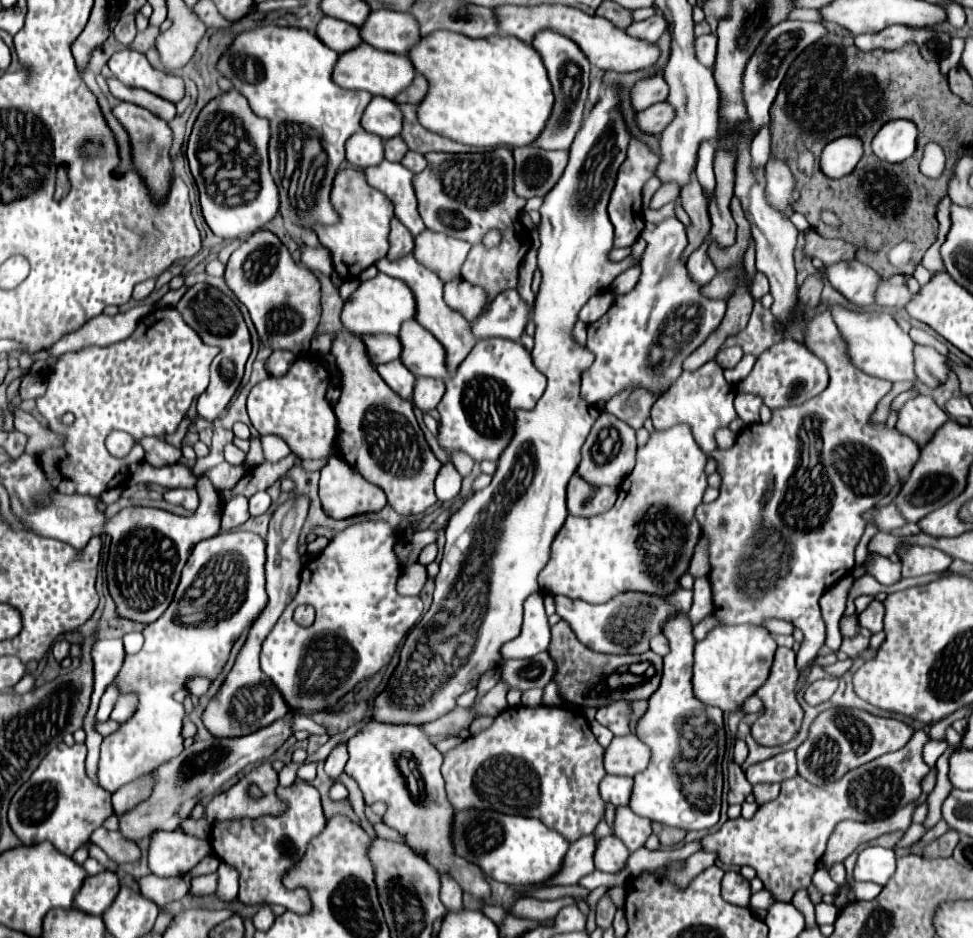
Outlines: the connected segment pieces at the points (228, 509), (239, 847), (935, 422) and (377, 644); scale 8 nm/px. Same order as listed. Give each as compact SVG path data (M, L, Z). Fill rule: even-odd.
M235 495L224 504L221 516L221 529L231 531L239 525L243 525L249 519L247 511L247 499L243 495Z
M297 781L291 787L277 787L277 797L287 803L287 809L279 817L257 817L229 821L229 825L215 825L211 833L211 847L221 861L239 869L239 899L243 903L275 903L293 913L307 915L313 909L307 887L289 891L283 887L281 879L303 859L309 841L325 829L327 819L321 809L319 791L305 781Z
M917 395L901 407L895 427L899 433L909 435L919 447L925 447L947 419L947 413L931 397Z
M365 519L339 531L329 545L315 557L311 557L301 571L301 585L293 601L281 613L277 625L271 629L261 649L261 671L273 681L285 703L295 715L315 715L337 705L357 683L373 677L383 669L399 649L407 631L419 621L423 613L423 601L419 597L403 597L395 585L401 575L401 561L395 547L401 543L399 529L383 519ZM299 605L315 607L315 623L301 627L293 621L293 611Z

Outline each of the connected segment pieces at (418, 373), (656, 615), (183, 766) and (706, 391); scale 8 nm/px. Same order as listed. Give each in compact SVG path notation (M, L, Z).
M409 321L399 333L403 345L401 361L415 377L433 377L445 381L449 377L445 347L417 321Z
M679 589L673 593L673 601L657 601L657 597L641 595L641 593L621 593L603 605L591 605L585 601L575 601L569 597L555 597L557 615L571 625L577 639L593 651L599 653L645 653L649 651L649 637L659 633L661 621L669 617L669 609L689 611L693 603L693 591Z
M279 719L257 733L243 737L211 737L207 741L195 741L181 751L181 755L165 761L153 771L153 791L151 795L137 803L131 811L119 817L119 833L129 841L149 839L157 831L175 831L181 821L189 817L191 809L201 803L203 797L215 795L225 781L235 777L247 765L269 759L291 735L289 719Z
M707 361L697 371L683 371L681 377L669 387L669 391L659 397L651 409L651 419L655 429L673 427L675 423L687 423L693 429L695 441L701 447L705 455L717 449L715 433L717 429L729 427L733 419L737 419L737 413L733 409L735 389L729 385L723 377L723 369L717 365L717 361Z

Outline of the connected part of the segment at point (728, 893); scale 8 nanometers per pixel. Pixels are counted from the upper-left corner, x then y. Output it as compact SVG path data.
M727 871L721 883L721 891L723 891L723 899L731 905L741 905L741 907L749 907L749 899L751 899L751 885L749 881L737 873L737 871Z

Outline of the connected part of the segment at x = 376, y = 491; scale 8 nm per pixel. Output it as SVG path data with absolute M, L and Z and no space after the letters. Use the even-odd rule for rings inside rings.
M331 457L329 463L321 469L321 481L319 481L319 497L323 511L333 519L347 519L359 513L375 513L381 507L385 507L387 497L381 487L369 483L359 471L355 471L347 461L341 457Z

